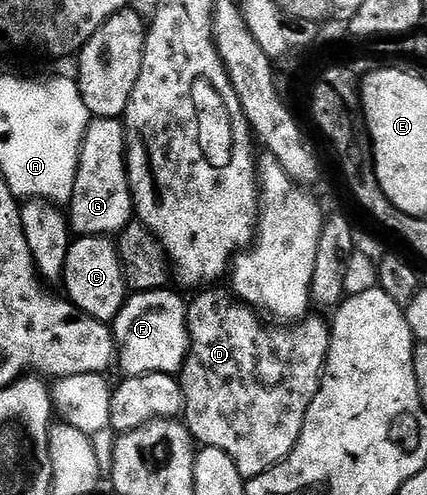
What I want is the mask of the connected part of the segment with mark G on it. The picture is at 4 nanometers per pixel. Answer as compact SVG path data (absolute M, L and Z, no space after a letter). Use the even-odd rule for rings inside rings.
M116 118L92 119L82 142L79 156L78 175L75 176L73 198L67 205L67 221L74 235L85 237L106 237L120 235L135 218L135 190L129 184L130 167L125 167L126 129Z

